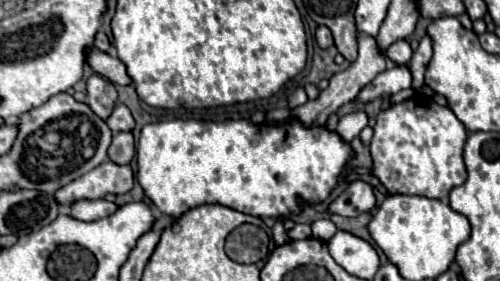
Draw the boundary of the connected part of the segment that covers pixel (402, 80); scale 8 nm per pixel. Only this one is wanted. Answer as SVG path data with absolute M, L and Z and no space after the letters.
M403 65L403 67L393 67L389 71L383 71L381 75L377 75L371 83L367 83L355 97L355 101L359 103L371 103L379 97L385 97L385 95L393 95L393 93L399 93L401 89L407 89L411 87L411 73L409 69Z

